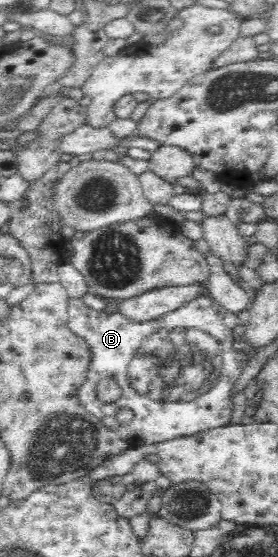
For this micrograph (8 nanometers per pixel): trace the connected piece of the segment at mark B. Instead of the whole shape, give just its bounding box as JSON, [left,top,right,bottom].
[67,293,247,448]

